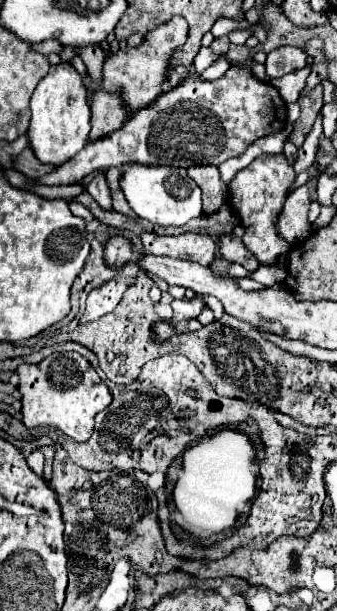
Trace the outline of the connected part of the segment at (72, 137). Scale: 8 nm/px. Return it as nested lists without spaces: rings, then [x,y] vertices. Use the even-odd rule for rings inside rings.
[[[68,63],[56,65],[52,73],[48,73],[36,87],[30,99],[30,125],[26,131],[28,143],[40,163],[46,165],[62,165],[72,159],[86,143],[90,133],[90,105],[88,105],[88,91],[82,83],[82,75]]]

